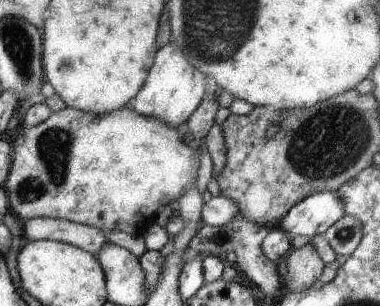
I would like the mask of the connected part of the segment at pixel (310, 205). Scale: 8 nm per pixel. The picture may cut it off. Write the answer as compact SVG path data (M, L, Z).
M322 191L298 203L276 227L291 235L306 235L310 239L324 234L336 221L345 216L344 203L332 191Z

